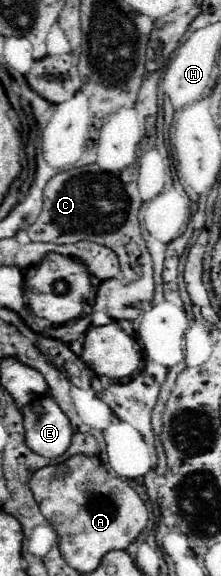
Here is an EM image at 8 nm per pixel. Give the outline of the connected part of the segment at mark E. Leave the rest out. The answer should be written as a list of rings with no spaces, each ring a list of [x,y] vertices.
[[[50,396],[34,400],[22,414],[28,448],[46,458],[58,458],[68,450],[74,432],[68,416]]]

